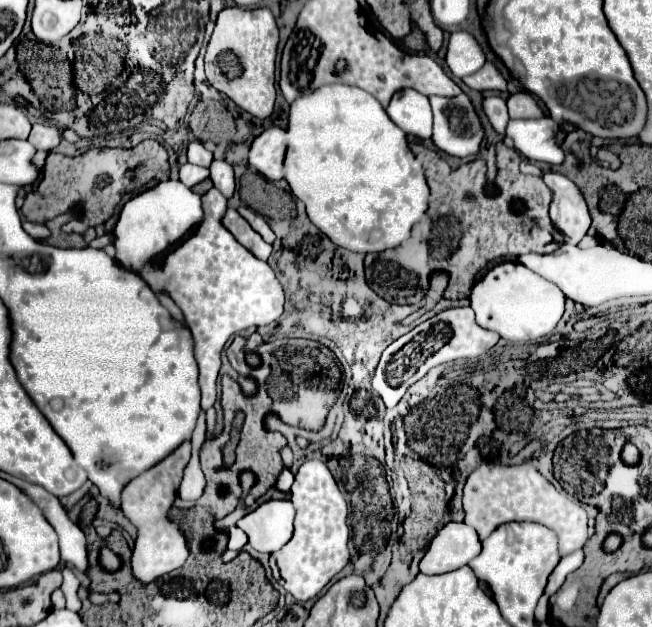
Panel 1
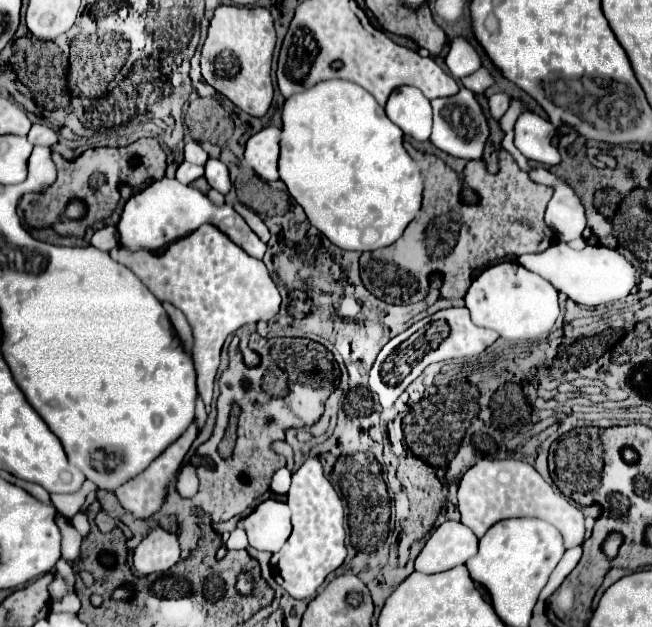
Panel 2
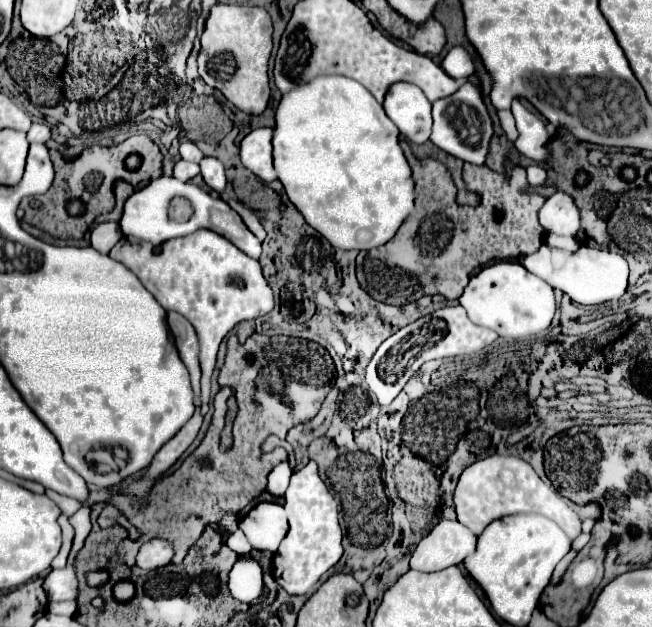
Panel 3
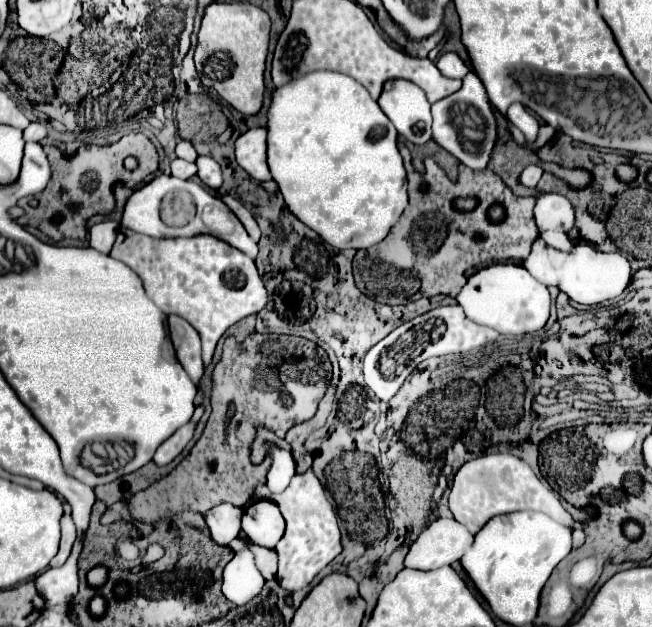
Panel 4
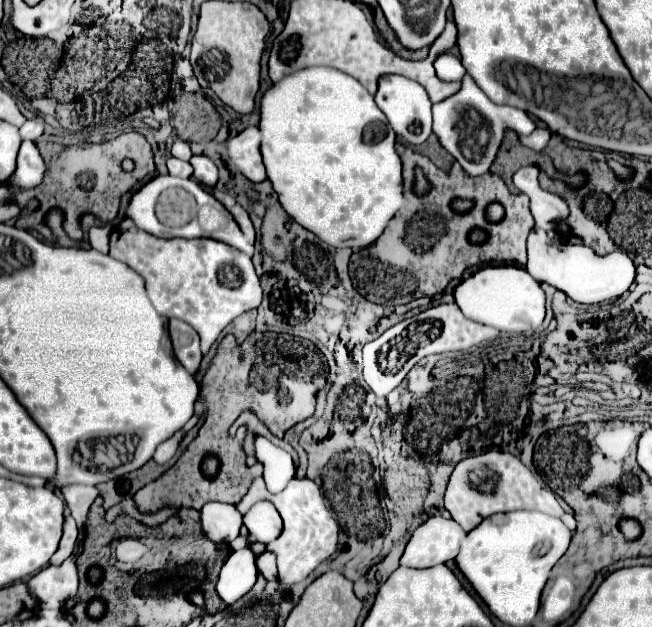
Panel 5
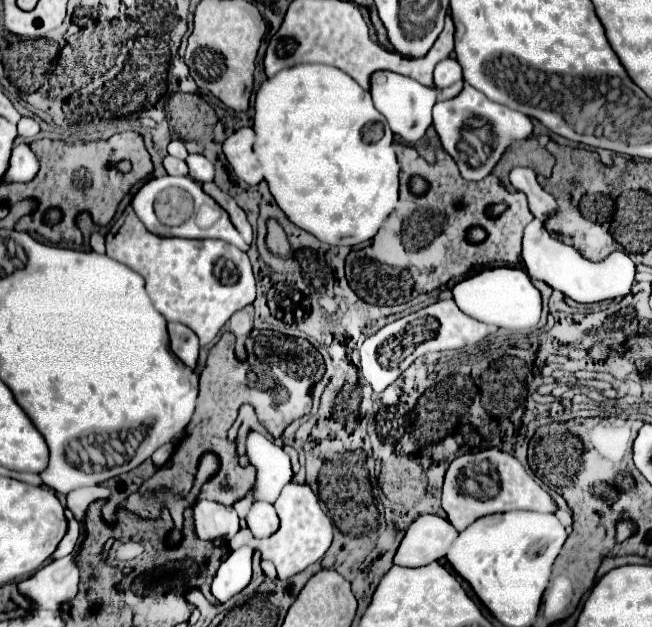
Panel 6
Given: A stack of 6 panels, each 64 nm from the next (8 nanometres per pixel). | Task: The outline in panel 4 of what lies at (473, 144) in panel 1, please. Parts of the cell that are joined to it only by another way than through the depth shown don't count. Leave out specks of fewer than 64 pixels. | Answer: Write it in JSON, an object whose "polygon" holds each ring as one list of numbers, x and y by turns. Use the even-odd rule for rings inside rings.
{"polygon":[[470,72,466,78,464,78,464,84,458,92,454,92,452,96,446,96,442,100,438,100,436,104,432,104,432,116,434,116,434,124,432,124,432,140,442,146,444,150,448,150,452,156,456,156,462,164,466,164,468,168,472,170,482,170,486,168,488,164,488,158,490,158,490,150,494,146,494,140,496,140,496,120,494,116,490,114,490,102,488,102,488,96,486,96,486,90,484,90,484,84,480,82,480,78],[474,108,482,114,484,118,484,138,482,138,482,150,480,152,468,152,462,144,462,128,464,128,464,116,466,112]]}

